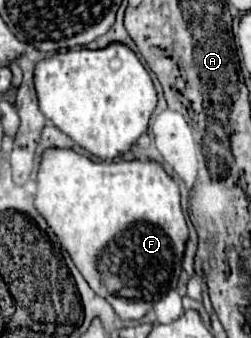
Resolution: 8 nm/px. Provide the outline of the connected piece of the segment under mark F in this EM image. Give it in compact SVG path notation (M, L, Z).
M50 147L42 153L34 205L72 257L88 285L104 297L120 319L142 319L162 295L176 289L188 227L180 209L178 183L158 161L102 161L74 149Z

